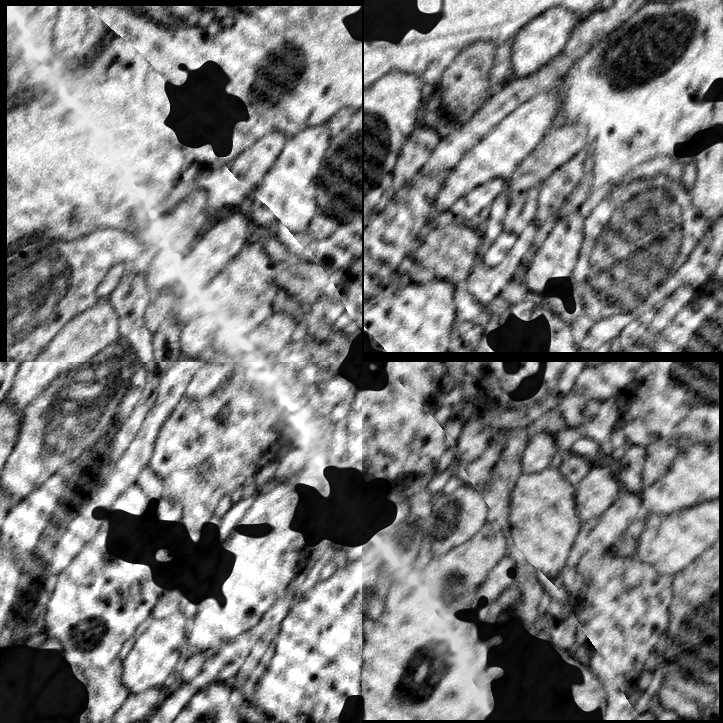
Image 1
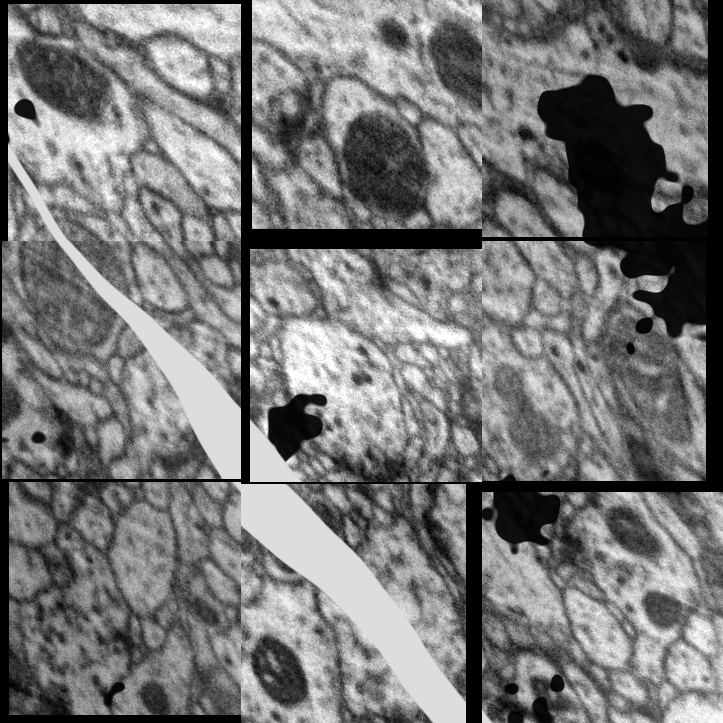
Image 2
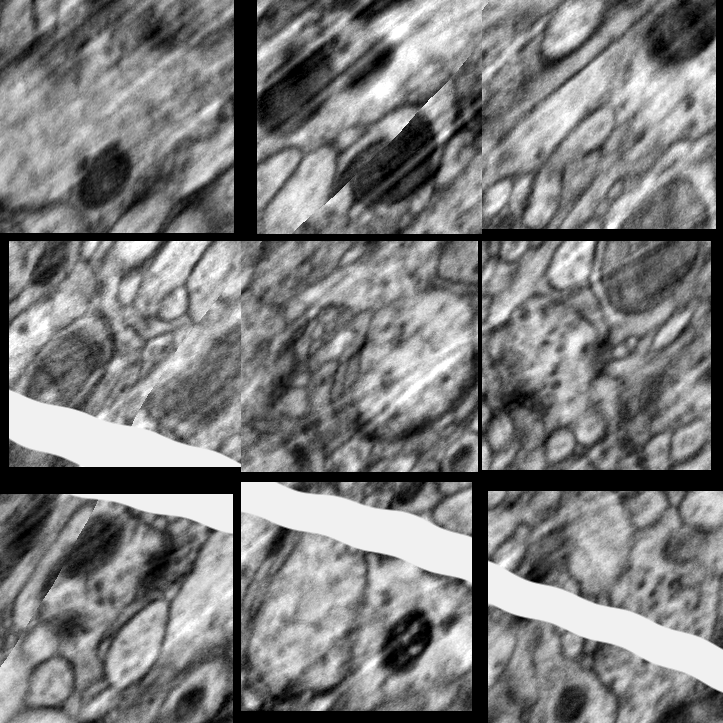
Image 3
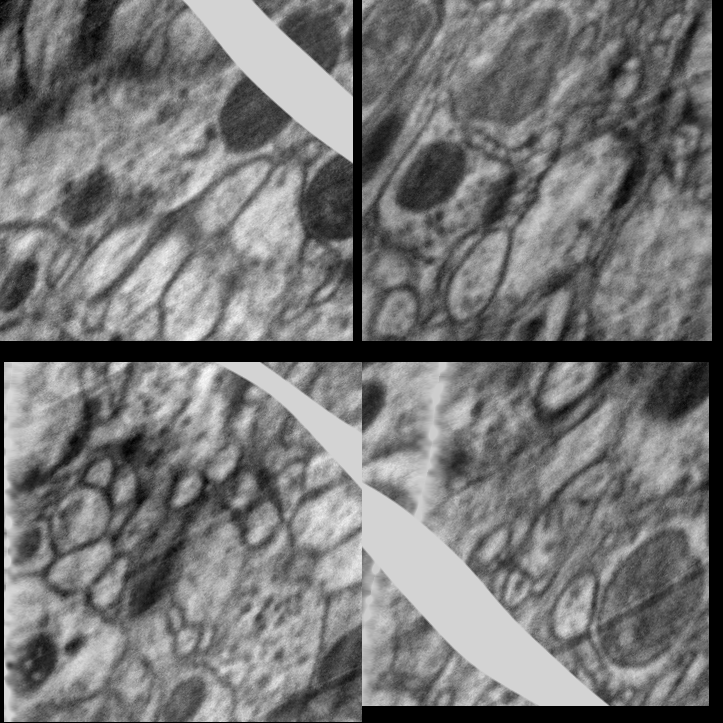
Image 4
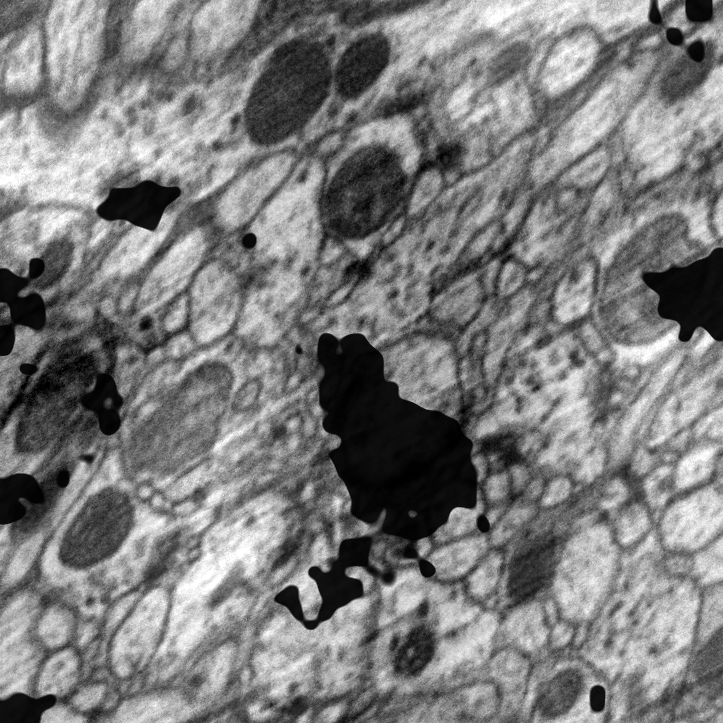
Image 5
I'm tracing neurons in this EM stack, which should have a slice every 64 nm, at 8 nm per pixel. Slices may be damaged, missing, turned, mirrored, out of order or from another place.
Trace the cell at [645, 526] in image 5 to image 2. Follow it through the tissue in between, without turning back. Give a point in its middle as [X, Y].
[97, 529]

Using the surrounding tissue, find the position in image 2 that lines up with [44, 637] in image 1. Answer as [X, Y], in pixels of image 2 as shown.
[707, 613]

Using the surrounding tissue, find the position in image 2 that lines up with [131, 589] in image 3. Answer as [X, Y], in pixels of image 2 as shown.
[599, 575]

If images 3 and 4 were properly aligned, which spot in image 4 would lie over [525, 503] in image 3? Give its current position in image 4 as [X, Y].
[128, 534]

